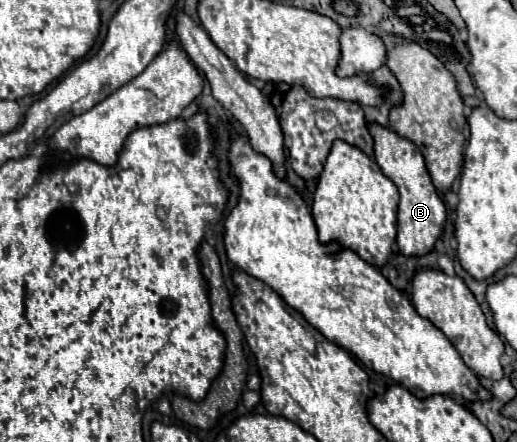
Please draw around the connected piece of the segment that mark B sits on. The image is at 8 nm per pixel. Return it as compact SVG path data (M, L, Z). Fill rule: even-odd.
M369 123L371 135L375 139L375 161L379 169L397 185L401 201L399 201L399 225L397 225L397 245L403 255L427 255L435 249L437 239L441 237L441 229L447 221L445 203L437 195L431 177L423 165L423 155L415 147L415 143L401 139L387 127L377 123Z

